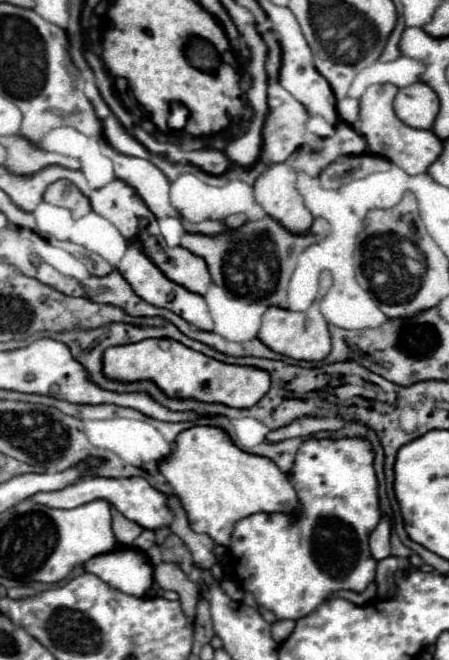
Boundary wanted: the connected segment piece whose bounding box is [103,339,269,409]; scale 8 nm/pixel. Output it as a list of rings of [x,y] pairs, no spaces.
[[[143,339],[137,343],[115,345],[105,351],[103,369],[115,381],[141,381],[151,379],[169,397],[197,399],[205,403],[223,403],[229,407],[255,405],[269,391],[269,373],[247,365],[229,365],[211,359],[199,351],[185,347],[175,339]]]

